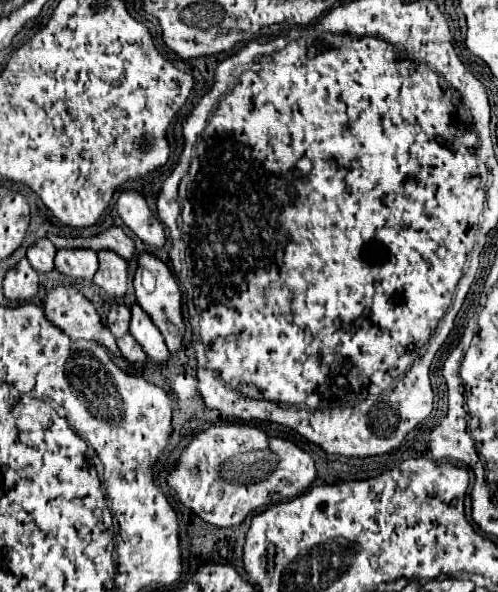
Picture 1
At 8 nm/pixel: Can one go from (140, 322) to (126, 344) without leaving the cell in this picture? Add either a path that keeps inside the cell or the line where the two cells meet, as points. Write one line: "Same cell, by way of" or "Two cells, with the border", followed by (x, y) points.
Two cells, with the border (129, 333), (132, 334), (137, 339), (137, 342), (143, 347), (143, 350), (146, 352), (146, 355), (148, 356), (148, 359)

